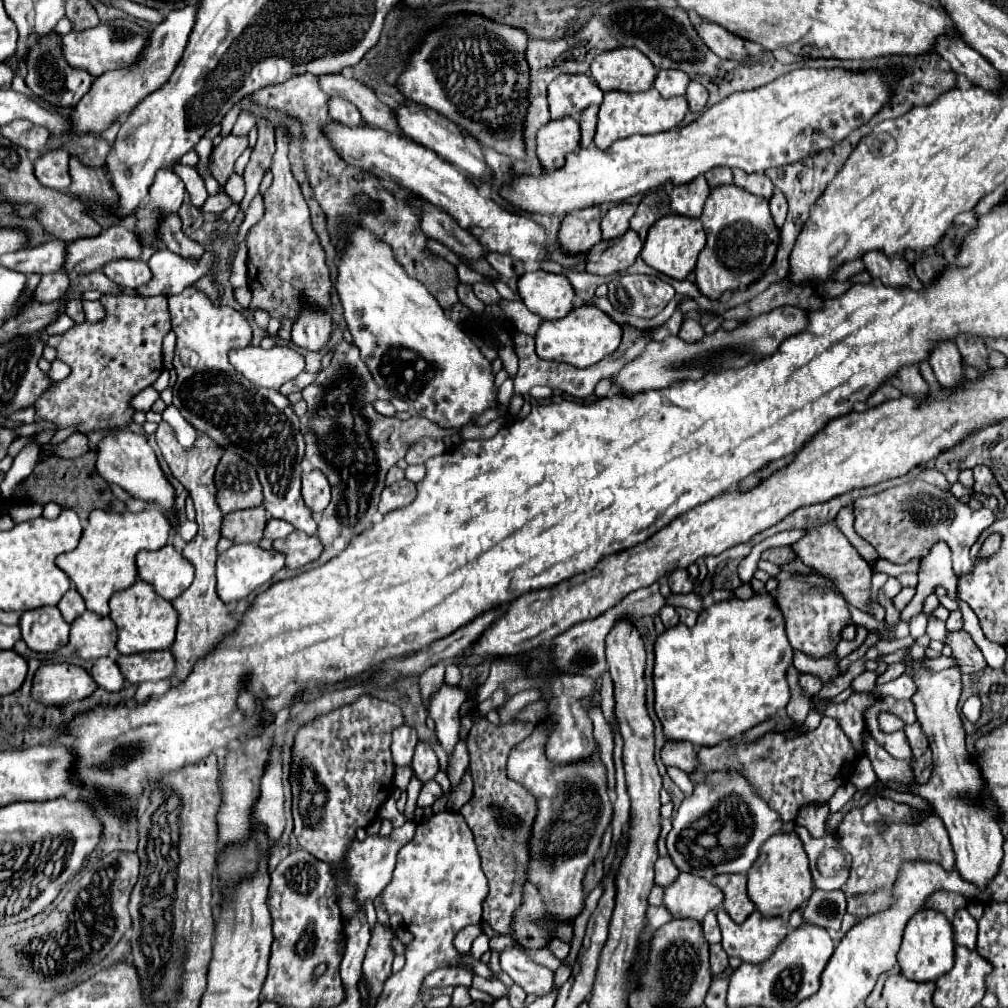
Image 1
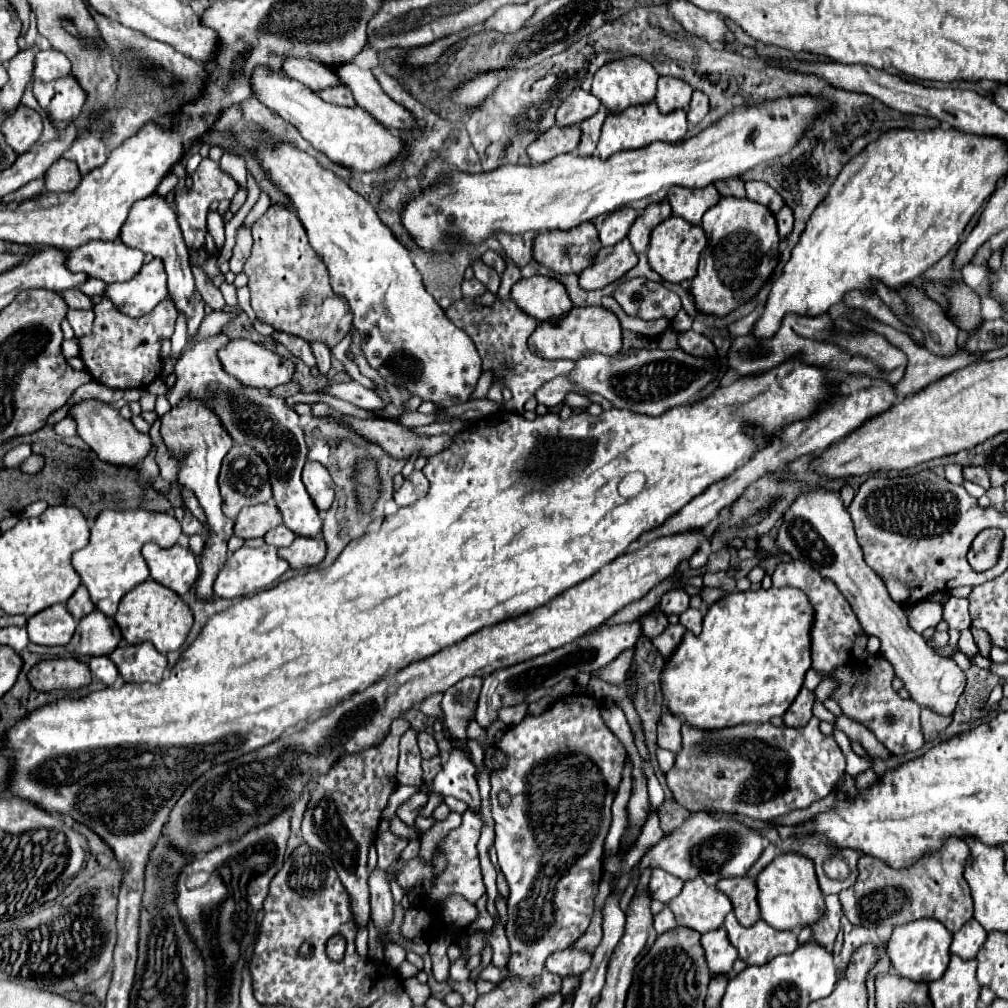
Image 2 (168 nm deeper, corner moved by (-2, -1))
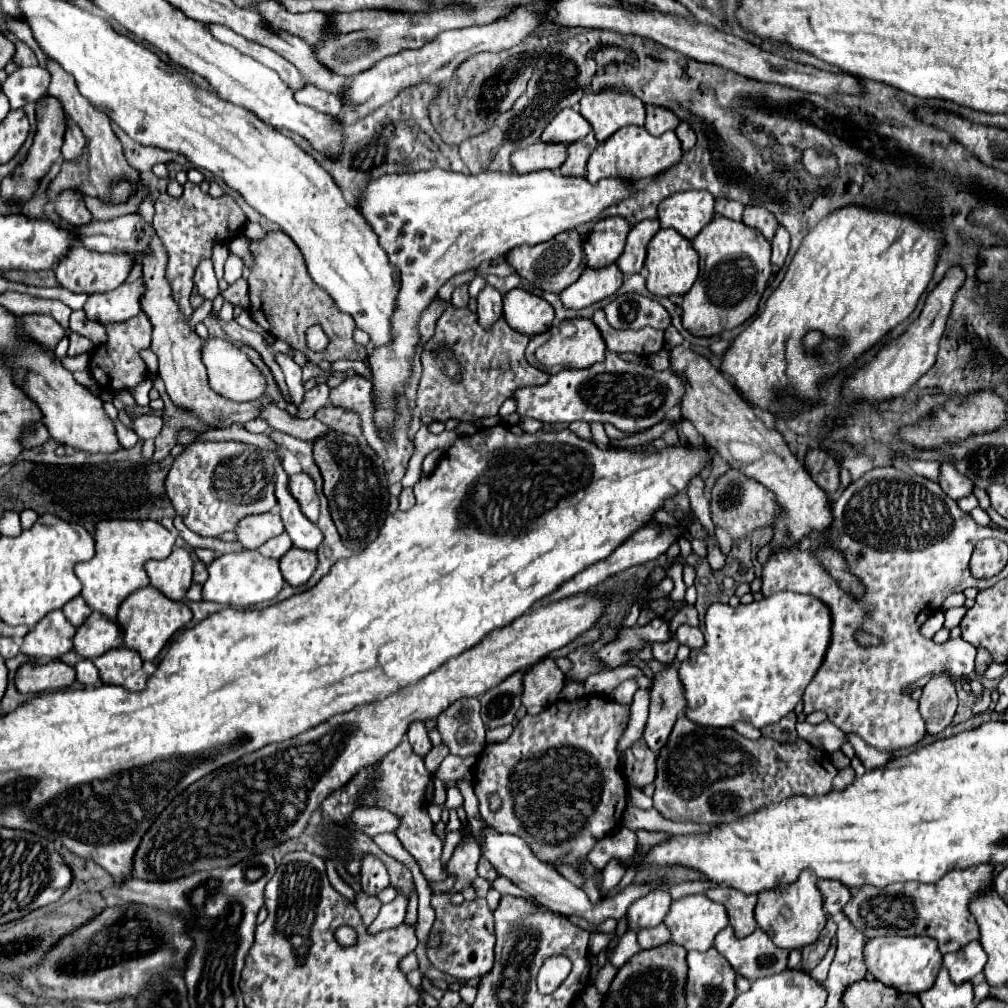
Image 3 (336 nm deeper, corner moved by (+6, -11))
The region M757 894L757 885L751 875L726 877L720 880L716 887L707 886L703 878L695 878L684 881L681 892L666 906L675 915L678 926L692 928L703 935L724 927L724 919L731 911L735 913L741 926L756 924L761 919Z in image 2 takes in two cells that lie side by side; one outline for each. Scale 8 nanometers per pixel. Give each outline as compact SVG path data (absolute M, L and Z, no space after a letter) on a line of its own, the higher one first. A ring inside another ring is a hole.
M751 875L726 877L716 885L732 902L733 913L743 927L756 924L760 919L760 908L757 900L757 885Z
M703 878L684 881L681 892L666 906L675 915L678 926L692 928L702 935L724 927L725 917L733 911L730 898L724 892L720 892L717 887L707 886Z

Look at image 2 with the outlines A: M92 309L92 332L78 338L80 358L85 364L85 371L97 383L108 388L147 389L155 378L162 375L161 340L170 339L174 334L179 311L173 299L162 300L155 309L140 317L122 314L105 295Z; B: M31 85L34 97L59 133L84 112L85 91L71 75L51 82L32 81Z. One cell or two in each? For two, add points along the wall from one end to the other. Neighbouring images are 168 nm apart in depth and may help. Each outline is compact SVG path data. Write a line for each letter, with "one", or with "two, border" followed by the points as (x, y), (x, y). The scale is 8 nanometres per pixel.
A: one
B: one

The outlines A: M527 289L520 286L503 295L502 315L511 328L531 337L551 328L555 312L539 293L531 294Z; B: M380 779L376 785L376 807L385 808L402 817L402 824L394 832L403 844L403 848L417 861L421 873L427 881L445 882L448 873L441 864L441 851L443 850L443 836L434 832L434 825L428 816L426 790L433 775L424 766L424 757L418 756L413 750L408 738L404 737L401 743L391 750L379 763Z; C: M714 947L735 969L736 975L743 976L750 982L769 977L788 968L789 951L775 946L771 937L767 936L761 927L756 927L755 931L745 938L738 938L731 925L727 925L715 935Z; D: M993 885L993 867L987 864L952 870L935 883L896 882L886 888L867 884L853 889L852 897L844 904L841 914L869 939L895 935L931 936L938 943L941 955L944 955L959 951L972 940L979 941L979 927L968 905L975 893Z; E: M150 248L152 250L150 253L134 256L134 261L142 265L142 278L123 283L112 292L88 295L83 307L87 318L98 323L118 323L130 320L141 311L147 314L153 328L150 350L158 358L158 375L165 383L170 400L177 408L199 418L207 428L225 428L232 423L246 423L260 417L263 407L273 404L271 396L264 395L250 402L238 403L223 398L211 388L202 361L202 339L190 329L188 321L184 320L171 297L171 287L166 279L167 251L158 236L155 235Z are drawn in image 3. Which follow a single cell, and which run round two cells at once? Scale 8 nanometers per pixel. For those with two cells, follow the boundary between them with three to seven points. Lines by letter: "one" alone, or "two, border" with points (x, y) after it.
A: one
B: one
C: one
D: one
E: two, border (142, 278), (144, 283), (144, 292), (140, 300), (142, 310)

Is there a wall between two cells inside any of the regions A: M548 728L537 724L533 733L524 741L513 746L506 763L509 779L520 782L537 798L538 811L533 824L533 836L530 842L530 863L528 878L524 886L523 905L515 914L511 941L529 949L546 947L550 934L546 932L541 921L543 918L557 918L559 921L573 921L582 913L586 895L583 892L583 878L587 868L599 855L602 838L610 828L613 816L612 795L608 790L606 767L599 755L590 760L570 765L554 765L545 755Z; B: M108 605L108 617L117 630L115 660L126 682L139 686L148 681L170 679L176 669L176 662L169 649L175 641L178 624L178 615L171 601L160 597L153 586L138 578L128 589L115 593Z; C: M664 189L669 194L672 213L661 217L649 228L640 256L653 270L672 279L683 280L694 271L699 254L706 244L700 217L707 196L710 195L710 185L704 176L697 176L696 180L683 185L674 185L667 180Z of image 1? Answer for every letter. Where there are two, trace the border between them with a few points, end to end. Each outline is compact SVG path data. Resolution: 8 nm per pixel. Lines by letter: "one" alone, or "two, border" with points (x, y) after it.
A: one
B: two, border (168, 649), (149, 650), (133, 654), (117, 654)
C: two, border (672, 213), (686, 216), (699, 218)

